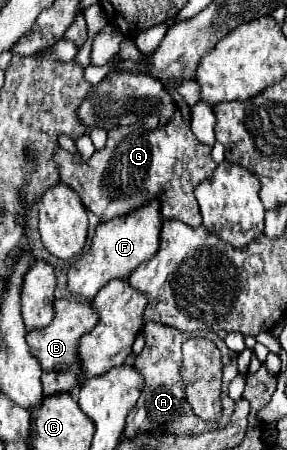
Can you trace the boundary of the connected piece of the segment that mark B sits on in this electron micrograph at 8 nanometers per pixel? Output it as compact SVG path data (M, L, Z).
M55 299L55 317L51 325L39 331L27 333L27 343L35 359L43 367L43 375L47 377L47 395L73 393L83 385L83 365L79 365L79 337L89 333L97 325L97 313L89 303L79 303L71 299Z

